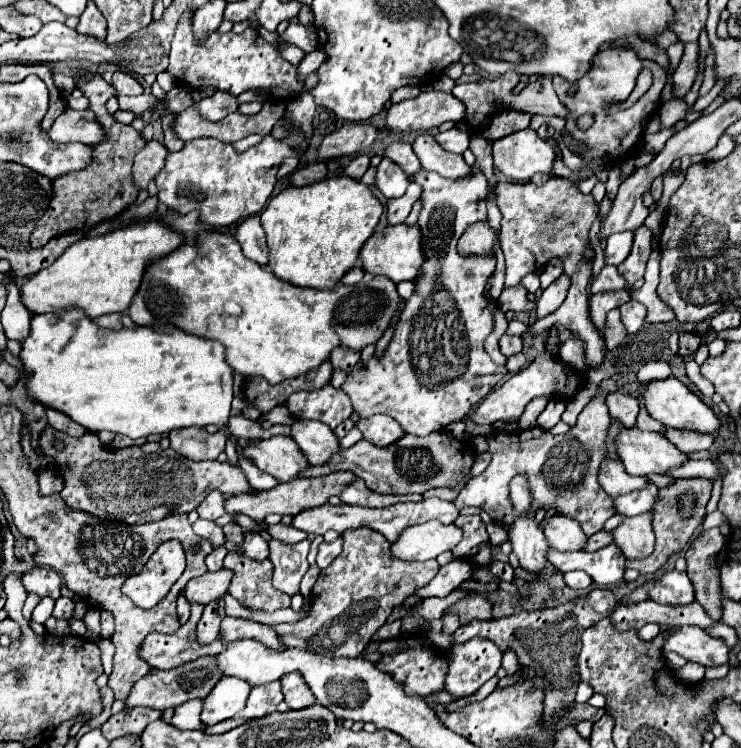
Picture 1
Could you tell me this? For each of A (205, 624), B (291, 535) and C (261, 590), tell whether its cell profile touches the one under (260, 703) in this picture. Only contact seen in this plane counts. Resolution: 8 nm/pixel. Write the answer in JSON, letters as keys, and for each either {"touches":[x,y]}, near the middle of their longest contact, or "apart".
{"A":"apart","B":"apart","C":"apart"}

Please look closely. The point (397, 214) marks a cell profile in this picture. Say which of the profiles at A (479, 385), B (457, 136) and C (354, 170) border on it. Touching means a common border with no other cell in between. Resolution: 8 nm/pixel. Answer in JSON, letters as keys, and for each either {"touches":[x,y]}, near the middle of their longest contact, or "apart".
{"A":{"touches":[420,187]},"B":"apart","C":"apart"}

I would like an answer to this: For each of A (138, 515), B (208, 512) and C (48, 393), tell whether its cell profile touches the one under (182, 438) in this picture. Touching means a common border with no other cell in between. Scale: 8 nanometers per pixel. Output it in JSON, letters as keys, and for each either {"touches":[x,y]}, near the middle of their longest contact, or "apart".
{"A":{"touches":[190,458]},"B":"apart","C":{"touches":[186,427]}}

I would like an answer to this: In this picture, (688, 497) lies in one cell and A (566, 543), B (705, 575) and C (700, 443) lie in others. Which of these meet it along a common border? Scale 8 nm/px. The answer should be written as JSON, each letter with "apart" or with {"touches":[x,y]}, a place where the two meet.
{"A":"apart","B":{"touches":[692,540]},"C":"apart"}

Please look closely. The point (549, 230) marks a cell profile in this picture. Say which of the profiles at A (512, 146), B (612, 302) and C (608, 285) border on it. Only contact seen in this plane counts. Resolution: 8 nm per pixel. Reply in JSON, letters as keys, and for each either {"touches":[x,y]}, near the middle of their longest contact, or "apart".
{"A":{"touches":[515,181]},"B":{"touches":[591,322]},"C":{"touches":[589,287]}}

